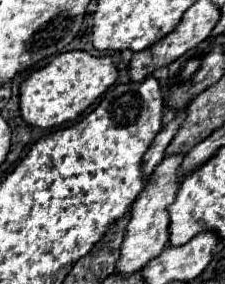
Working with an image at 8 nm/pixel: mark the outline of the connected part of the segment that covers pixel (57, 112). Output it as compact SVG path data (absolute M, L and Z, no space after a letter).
M83 50L57 54L47 66L31 72L21 84L21 116L27 124L53 128L81 116L113 82L117 68L109 56L91 56Z

